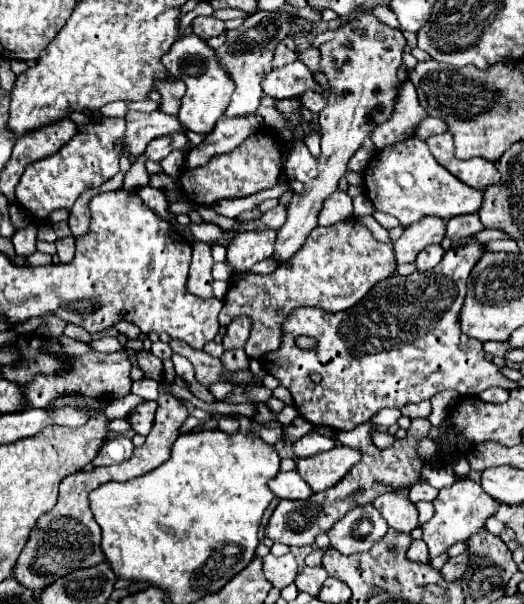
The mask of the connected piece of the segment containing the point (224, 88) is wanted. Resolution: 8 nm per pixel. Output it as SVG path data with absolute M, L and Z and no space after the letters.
M188 35L188 37L178 39L172 45L170 53L164 55L162 63L168 67L168 71L174 77L178 77L186 83L186 95L182 99L182 107L180 107L180 113L178 113L182 127L186 131L208 135L214 129L216 121L224 115L224 109L228 107L230 97L234 93L234 83L228 77L228 73L220 67L214 49L210 49L206 45L206 41L198 39L196 35Z

